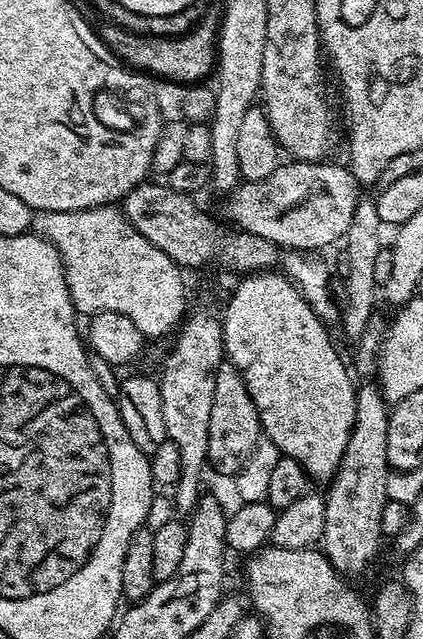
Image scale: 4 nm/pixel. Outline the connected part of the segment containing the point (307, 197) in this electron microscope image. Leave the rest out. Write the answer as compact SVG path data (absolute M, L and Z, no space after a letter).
M288 160L286 163L280 164L277 171L273 171L273 175L269 175L266 179L257 179L256 181L243 181L238 187L231 190L227 201L227 213L232 217L234 224L238 226L242 232L252 233L253 235L261 235L261 239L269 239L269 243L278 245L280 250L298 249L300 251L320 251L326 245L331 245L334 241L342 242L347 236L347 228L349 227L349 219L353 219L353 211L357 211L357 203L361 200L361 186L357 178L351 174L350 168L346 164L331 165L332 163L320 163L317 161L296 161Z

